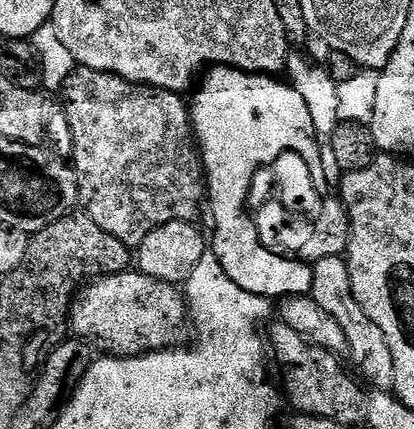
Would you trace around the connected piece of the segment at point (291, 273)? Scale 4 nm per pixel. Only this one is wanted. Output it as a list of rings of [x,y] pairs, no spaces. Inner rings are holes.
[[[214,67],[209,70],[201,78],[200,84],[197,86],[198,94],[194,97],[194,105],[189,106],[190,120],[194,127],[194,135],[196,144],[202,154],[202,167],[206,171],[206,187],[208,190],[208,213],[214,216],[214,241],[212,237],[212,252],[216,255],[216,259],[220,263],[220,267],[224,267],[224,271],[228,275],[228,279],[232,279],[232,283],[236,283],[240,287],[244,287],[244,291],[248,291],[257,297],[265,297],[267,299],[289,299],[291,297],[305,297],[309,294],[312,287],[312,268],[309,264],[299,259],[295,259],[290,255],[283,255],[281,252],[275,252],[273,249],[266,249],[262,245],[260,238],[257,235],[257,227],[255,218],[248,212],[247,201],[249,199],[249,187],[252,183],[253,176],[256,175],[258,169],[270,167],[273,162],[279,158],[279,153],[282,150],[296,152],[300,155],[300,159],[308,165],[309,174],[312,175],[312,180],[318,190],[327,188],[326,180],[324,179],[324,167],[320,167],[320,151],[318,150],[320,141],[316,136],[312,127],[312,115],[308,115],[308,106],[305,105],[304,99],[300,99],[300,95],[295,91],[293,85],[285,80],[279,79],[274,75],[263,75],[261,73],[245,73],[243,69],[227,69],[225,67]]]

